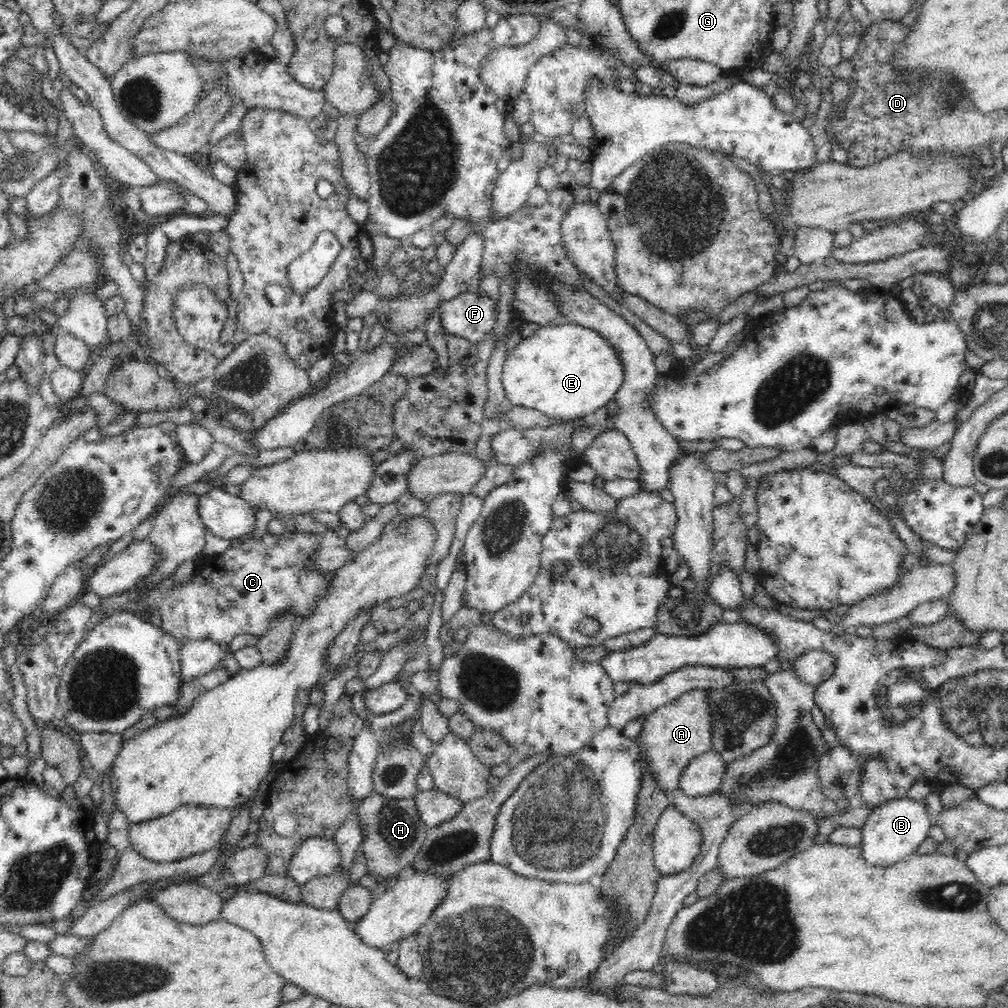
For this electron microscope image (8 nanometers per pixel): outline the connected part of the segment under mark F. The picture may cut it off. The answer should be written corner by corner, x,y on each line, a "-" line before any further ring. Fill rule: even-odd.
470,291
440,304
441,323
445,334
466,338
479,344
492,333
496,324
496,303
485,291

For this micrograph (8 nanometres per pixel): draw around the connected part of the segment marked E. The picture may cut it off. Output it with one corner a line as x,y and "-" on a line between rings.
561,322
539,327
505,356
502,386
509,404
539,410
551,418
578,419
592,417
601,406
613,400
624,380
624,369
615,348
595,330

